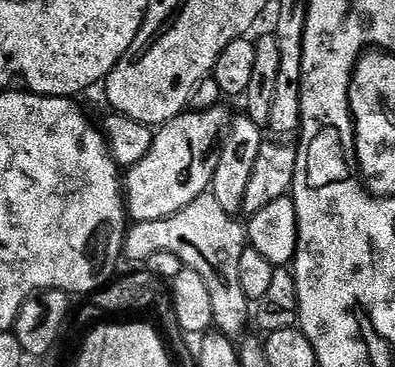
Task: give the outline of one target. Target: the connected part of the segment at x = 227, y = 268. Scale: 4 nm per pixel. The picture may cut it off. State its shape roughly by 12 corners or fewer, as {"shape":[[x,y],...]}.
{"shape":[[208,191],[171,217],[134,222],[123,257],[177,255],[201,275],[214,328],[248,332],[248,230]]}

